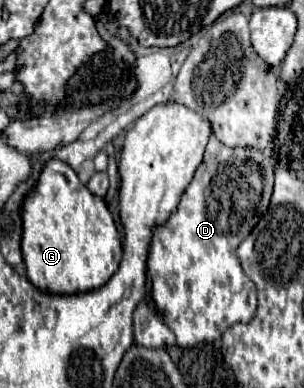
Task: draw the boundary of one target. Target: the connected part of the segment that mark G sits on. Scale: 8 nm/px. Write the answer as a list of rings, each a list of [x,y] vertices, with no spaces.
[[[55,159],[43,167],[39,185],[25,199],[21,251],[27,277],[39,291],[77,295],[97,289],[99,279],[111,279],[121,263],[123,243],[105,201],[91,195],[67,163]]]

